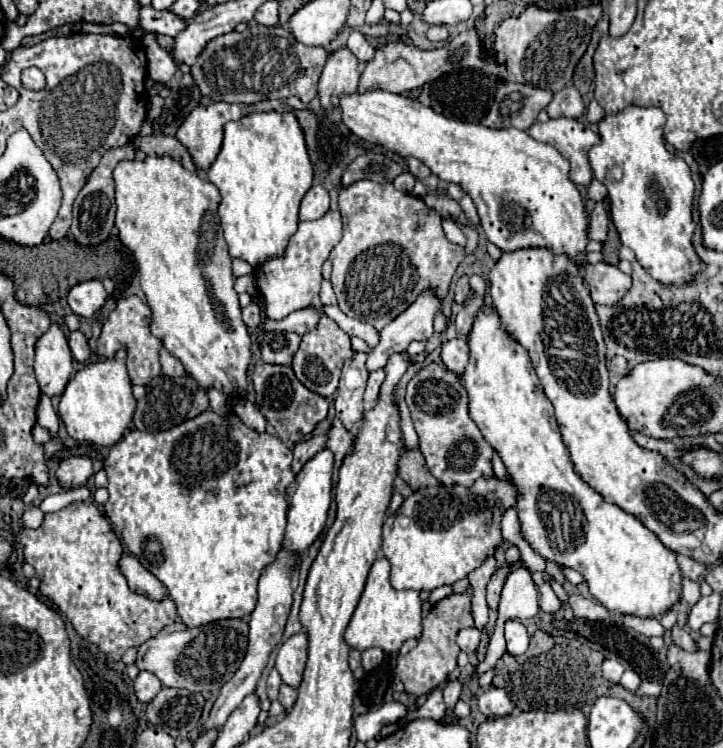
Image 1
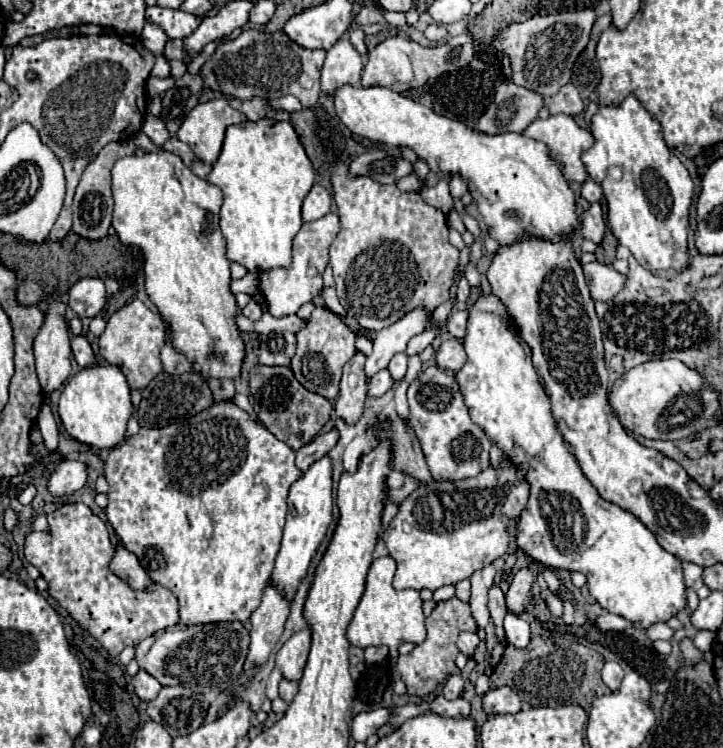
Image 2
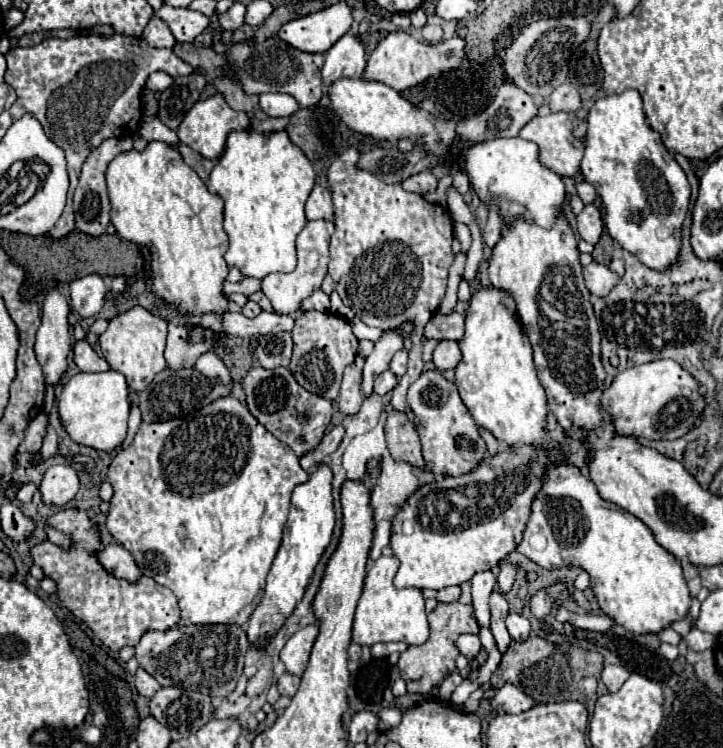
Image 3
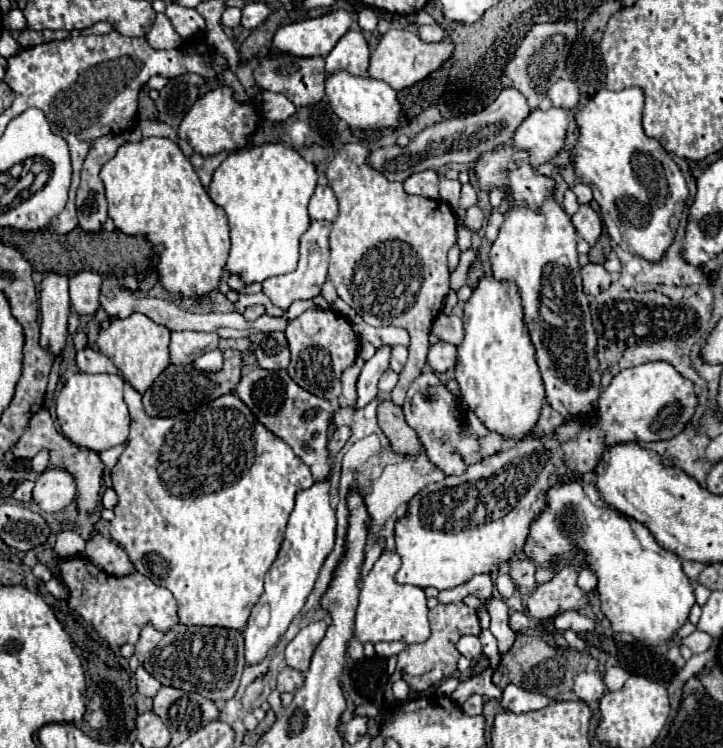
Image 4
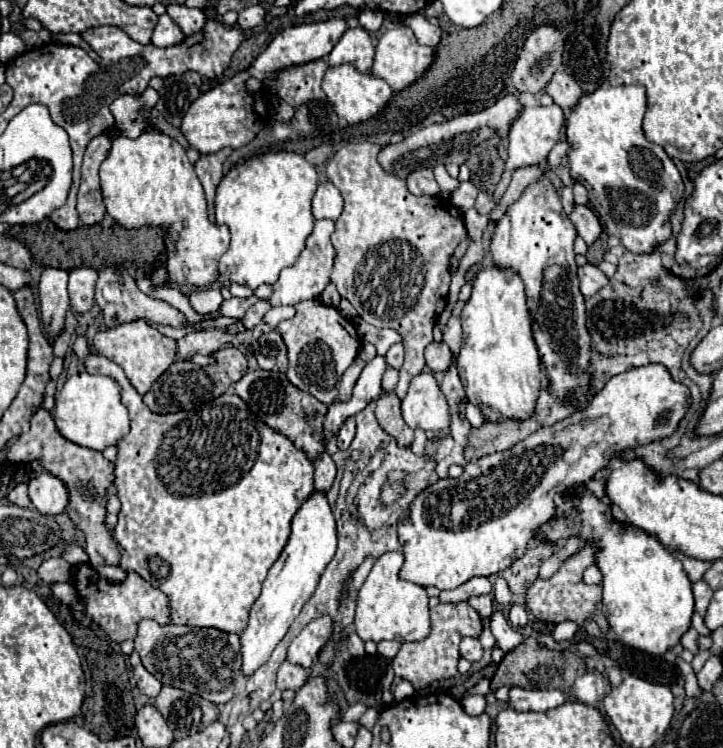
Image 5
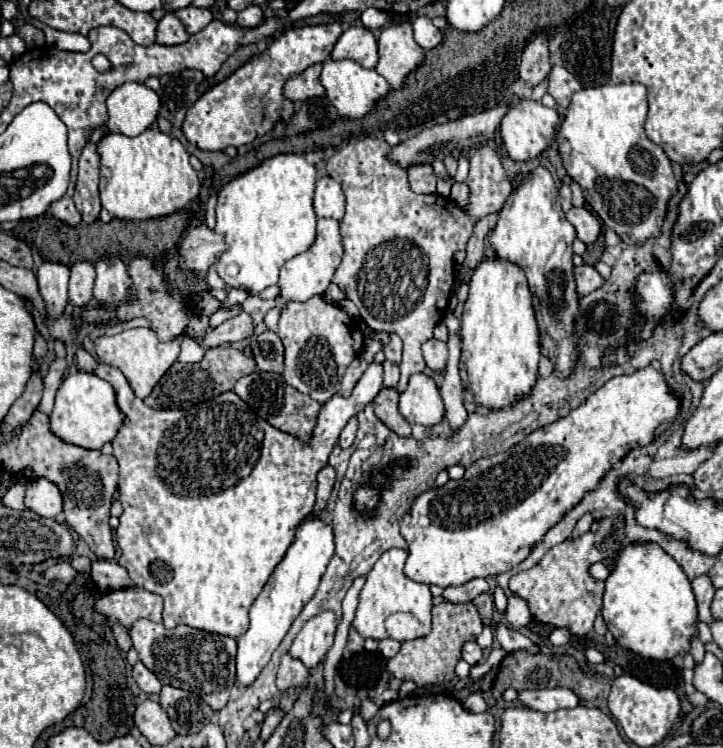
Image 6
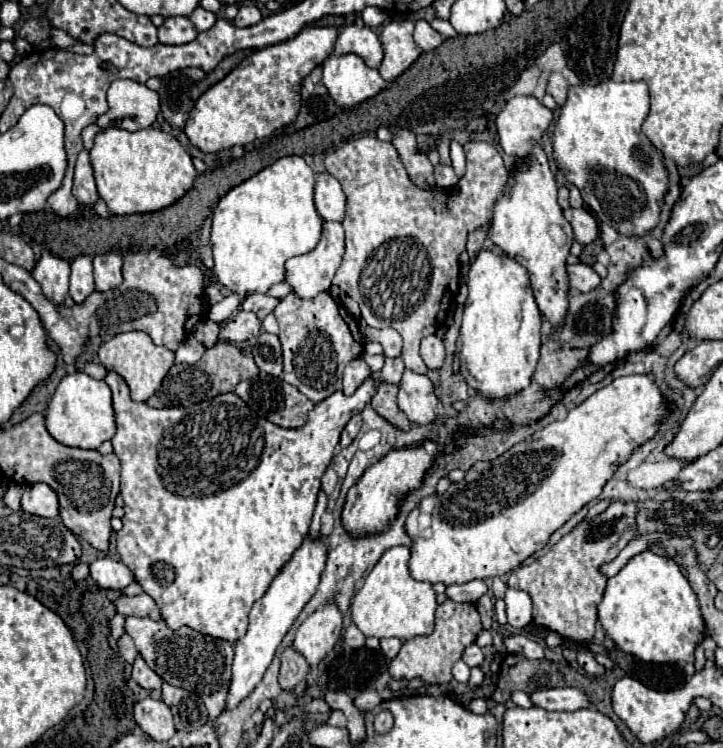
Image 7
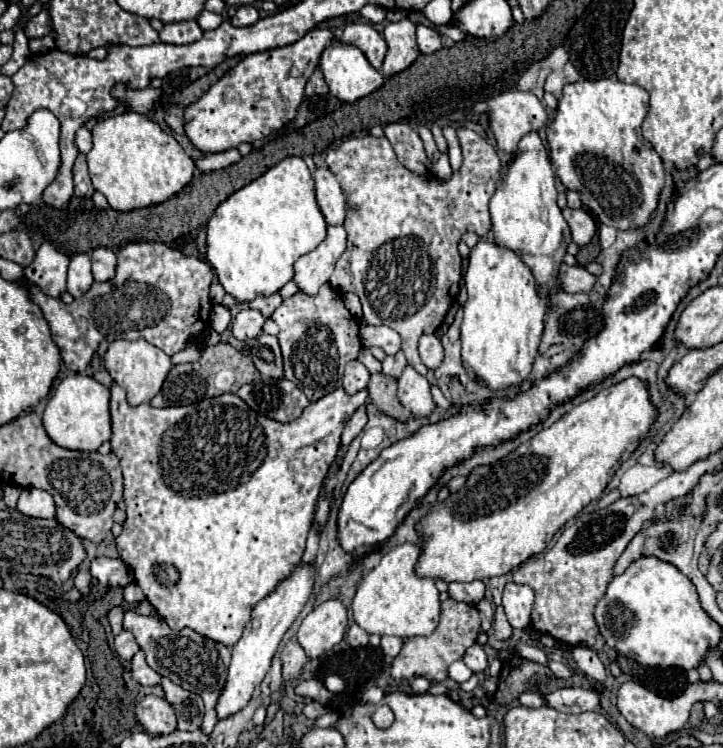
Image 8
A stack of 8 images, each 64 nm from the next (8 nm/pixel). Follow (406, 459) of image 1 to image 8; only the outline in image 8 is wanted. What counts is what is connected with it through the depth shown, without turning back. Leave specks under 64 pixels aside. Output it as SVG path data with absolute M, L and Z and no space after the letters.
M372 374L368 382L368 392L370 392L370 402L386 416L398 420L398 422L408 422L410 412L398 402L396 398L398 384L394 378L386 378L384 374Z

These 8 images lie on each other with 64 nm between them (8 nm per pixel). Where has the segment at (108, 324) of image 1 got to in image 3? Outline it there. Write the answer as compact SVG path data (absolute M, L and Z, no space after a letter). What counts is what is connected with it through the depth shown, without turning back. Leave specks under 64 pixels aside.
M132 306L130 310L114 316L106 328L106 332L100 336L100 348L102 356L110 364L112 370L126 376L128 388L132 392L144 390L158 372L166 368L166 360L162 358L162 350L166 346L166 320L148 312L142 306Z

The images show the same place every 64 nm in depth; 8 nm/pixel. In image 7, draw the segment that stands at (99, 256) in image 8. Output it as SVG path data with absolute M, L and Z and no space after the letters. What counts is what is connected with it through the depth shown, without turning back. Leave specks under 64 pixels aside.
M100 254L94 258L94 280L98 292L116 290L122 284L122 256Z

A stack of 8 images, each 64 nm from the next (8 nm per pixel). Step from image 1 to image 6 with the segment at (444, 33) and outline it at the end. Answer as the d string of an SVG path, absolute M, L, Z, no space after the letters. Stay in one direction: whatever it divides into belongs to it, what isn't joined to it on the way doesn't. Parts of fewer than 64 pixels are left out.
M414 16L414 18L410 20L410 24L412 24L412 28L414 28L414 38L416 38L416 42L418 42L424 50L430 50L430 48L434 48L434 46L440 44L442 32L432 24L430 18L426 18L426 16Z

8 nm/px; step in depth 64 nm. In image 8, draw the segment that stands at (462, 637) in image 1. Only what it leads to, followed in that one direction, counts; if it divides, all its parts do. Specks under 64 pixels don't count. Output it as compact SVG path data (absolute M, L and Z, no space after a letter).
M472 644L466 654L464 654L464 664L472 670L472 672L484 672L488 668L488 662L486 662L486 654L484 654L484 648L480 644Z

